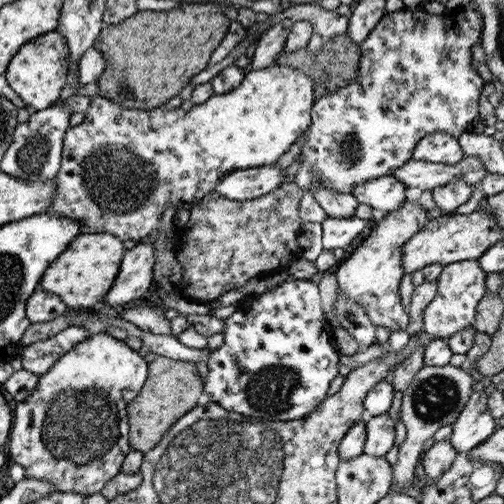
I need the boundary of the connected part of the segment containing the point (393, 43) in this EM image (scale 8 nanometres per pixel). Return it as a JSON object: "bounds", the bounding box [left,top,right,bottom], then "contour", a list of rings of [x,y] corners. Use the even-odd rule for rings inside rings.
{"bounds":[293,1,484,194],"contour":[[[471,1],[459,10],[443,14],[428,14],[424,8],[384,13],[359,46],[361,57],[355,80],[324,94],[312,105],[308,139],[296,160],[300,168],[293,183],[306,194],[312,194],[313,183],[340,194],[352,194],[354,185],[358,188],[374,178],[393,175],[394,170],[408,164],[424,136],[442,131],[460,138],[462,132],[472,131],[470,122],[479,116],[478,97],[484,81],[472,66],[470,48],[481,45],[482,27],[481,14]]]}

